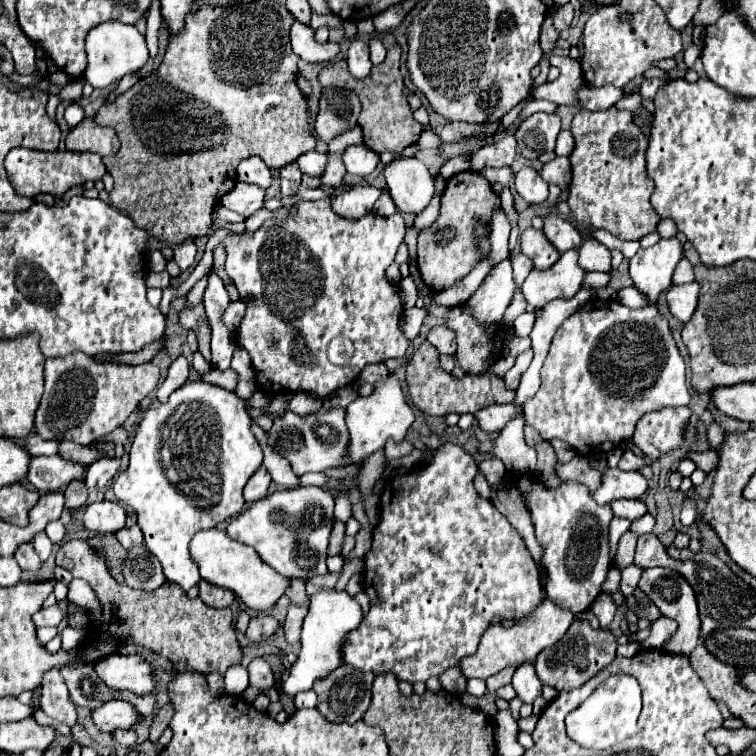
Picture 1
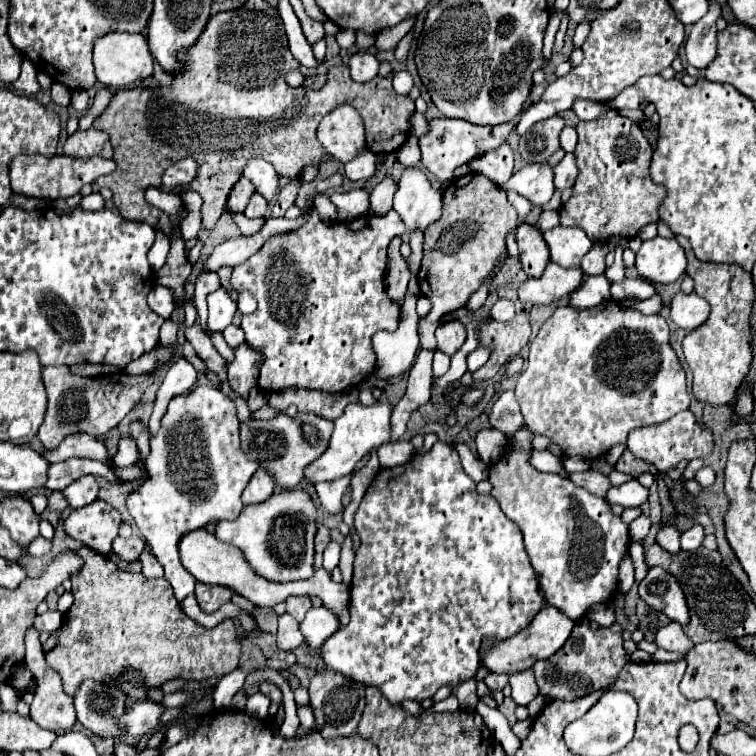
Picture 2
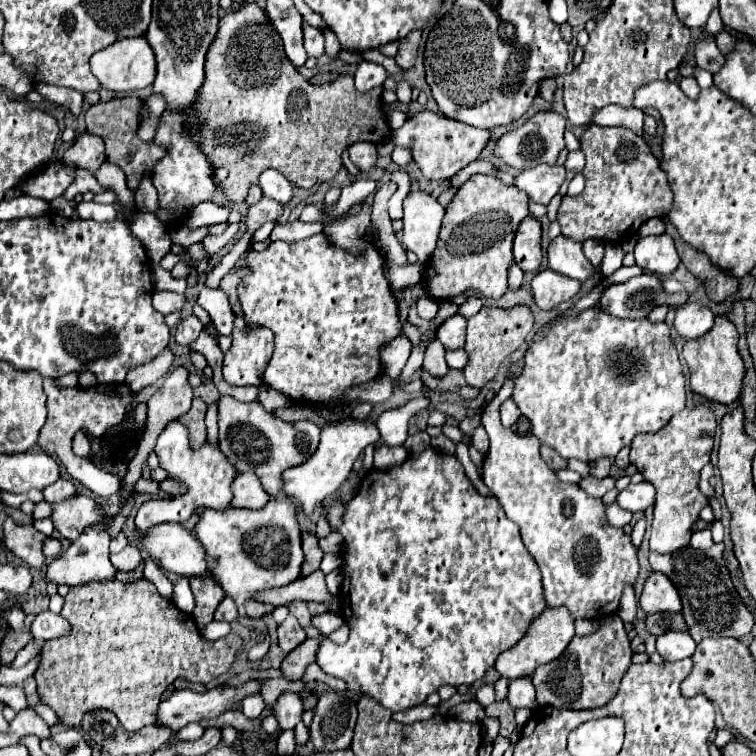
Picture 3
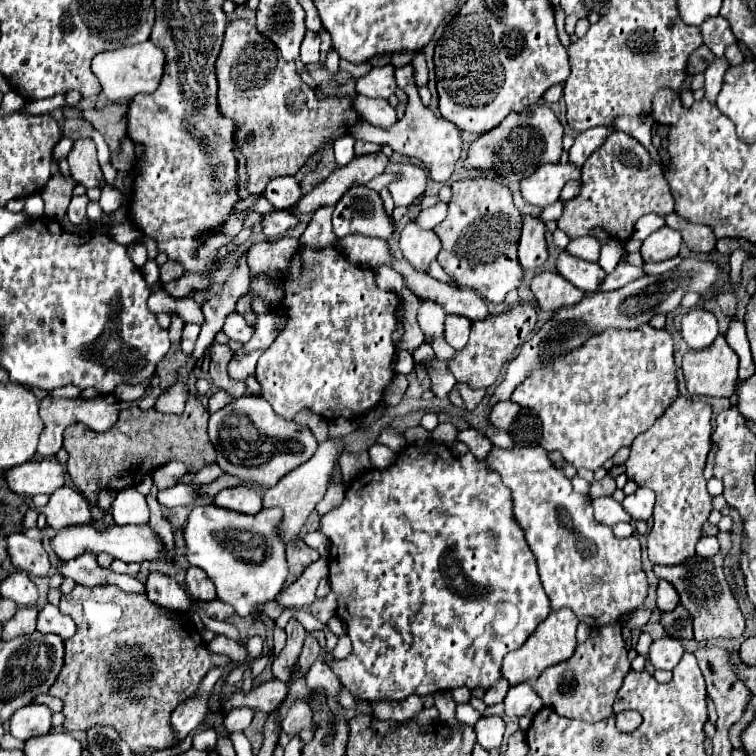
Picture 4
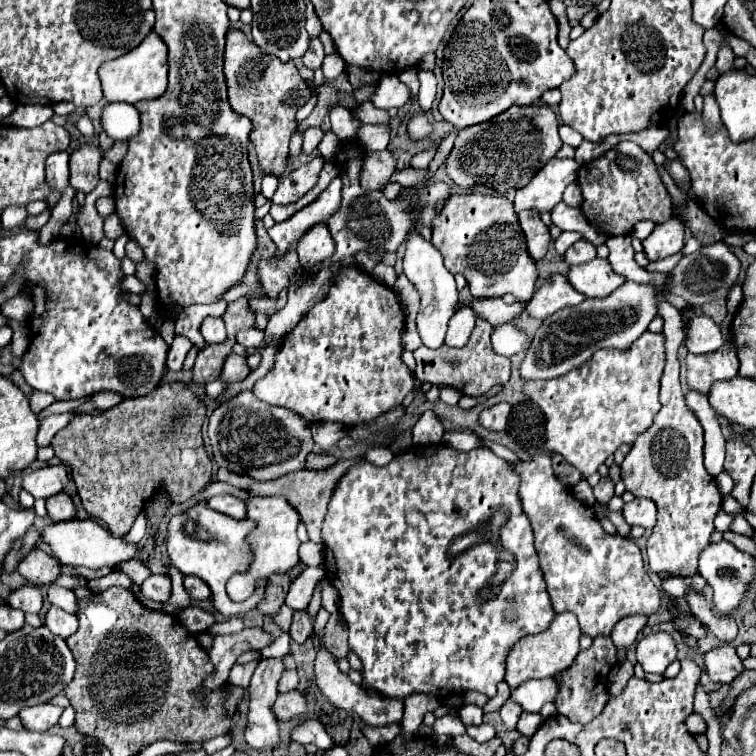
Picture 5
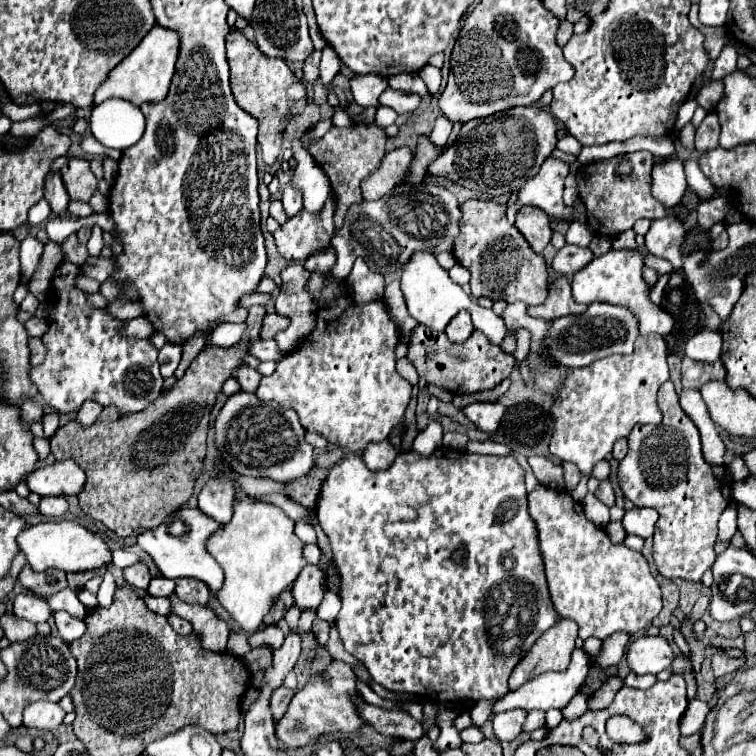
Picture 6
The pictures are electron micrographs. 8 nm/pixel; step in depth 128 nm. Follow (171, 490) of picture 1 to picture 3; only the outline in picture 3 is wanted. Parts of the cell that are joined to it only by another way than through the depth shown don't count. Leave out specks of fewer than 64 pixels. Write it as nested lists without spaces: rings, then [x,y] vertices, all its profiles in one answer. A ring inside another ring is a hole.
[[[172,420],[156,442],[156,454],[158,454],[159,466],[166,470],[170,480],[186,484],[186,492],[182,496],[172,498],[152,498],[144,502],[134,518],[134,524],[140,532],[148,532],[152,526],[164,524],[164,522],[186,522],[192,514],[198,510],[226,510],[232,502],[232,480],[236,478],[236,466],[220,452],[220,446],[212,446],[208,440],[200,448],[192,448],[188,430],[182,428],[178,420]],[[178,578],[174,582],[174,592],[172,592],[172,602],[186,614],[192,614],[194,610],[194,596],[192,596],[192,590],[190,590],[190,582],[188,578]]]

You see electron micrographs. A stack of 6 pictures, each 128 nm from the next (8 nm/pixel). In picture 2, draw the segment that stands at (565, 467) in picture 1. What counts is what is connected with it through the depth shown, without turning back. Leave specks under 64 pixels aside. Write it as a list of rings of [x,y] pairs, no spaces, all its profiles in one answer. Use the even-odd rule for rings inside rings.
[[[586,470],[586,472],[574,472],[572,474],[572,482],[576,486],[582,486],[582,488],[588,488],[592,494],[596,496],[606,496],[608,488],[610,488],[610,480],[608,476],[596,472],[596,470]]]

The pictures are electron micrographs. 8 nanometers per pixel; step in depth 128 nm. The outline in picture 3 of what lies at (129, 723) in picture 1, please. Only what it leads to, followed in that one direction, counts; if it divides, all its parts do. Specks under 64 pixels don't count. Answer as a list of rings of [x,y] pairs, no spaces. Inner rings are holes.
[[[252,680],[238,688],[214,688],[204,694],[192,690],[178,690],[164,700],[156,712],[156,724],[162,728],[180,730],[190,722],[216,718],[226,712],[234,702],[260,692],[260,682]]]

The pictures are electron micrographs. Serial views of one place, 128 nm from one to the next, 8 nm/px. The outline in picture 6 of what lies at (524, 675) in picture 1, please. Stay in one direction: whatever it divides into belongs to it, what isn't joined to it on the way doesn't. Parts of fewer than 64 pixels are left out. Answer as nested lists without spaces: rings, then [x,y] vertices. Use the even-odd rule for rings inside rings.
[[[512,710],[512,712],[498,712],[492,716],[494,722],[494,734],[500,742],[510,742],[520,734],[520,728],[524,724],[526,712],[524,710]]]

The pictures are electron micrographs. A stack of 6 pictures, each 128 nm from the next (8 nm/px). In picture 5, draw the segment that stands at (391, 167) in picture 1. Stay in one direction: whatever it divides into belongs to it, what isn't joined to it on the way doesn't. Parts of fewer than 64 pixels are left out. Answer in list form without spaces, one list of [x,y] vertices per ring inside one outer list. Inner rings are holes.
[[[412,234],[404,242],[404,248],[406,248],[406,252],[404,252],[404,274],[416,286],[416,290],[422,296],[420,312],[416,316],[416,324],[420,330],[418,334],[420,334],[424,346],[440,348],[444,344],[448,320],[454,314],[454,306],[458,302],[458,290],[454,284],[454,276],[446,270],[446,266],[442,264],[442,254],[432,246],[430,240],[426,240],[418,234]]]

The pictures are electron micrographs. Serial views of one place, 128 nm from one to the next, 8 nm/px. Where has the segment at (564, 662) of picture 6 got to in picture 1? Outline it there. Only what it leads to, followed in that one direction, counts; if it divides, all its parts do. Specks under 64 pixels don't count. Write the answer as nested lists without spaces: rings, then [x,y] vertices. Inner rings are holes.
[[[544,598],[542,604],[536,606],[534,612],[530,612],[524,620],[514,622],[512,626],[504,626],[504,624],[490,624],[486,628],[486,632],[482,634],[482,642],[476,650],[476,654],[466,656],[466,660],[462,660],[458,666],[462,670],[462,674],[466,678],[488,678],[496,672],[500,672],[504,666],[520,666],[524,662],[532,662],[540,650],[554,646],[568,630],[568,626],[572,624],[574,614],[560,608],[552,598]]]

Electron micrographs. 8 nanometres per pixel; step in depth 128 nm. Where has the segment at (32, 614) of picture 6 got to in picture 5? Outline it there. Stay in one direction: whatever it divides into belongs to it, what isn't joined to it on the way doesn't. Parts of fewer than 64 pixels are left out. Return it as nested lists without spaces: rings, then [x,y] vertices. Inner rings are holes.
[[[24,584],[16,590],[10,592],[8,596],[8,604],[12,608],[18,608],[22,612],[32,612],[32,614],[38,614],[40,608],[42,608],[42,594],[36,586],[32,584]]]

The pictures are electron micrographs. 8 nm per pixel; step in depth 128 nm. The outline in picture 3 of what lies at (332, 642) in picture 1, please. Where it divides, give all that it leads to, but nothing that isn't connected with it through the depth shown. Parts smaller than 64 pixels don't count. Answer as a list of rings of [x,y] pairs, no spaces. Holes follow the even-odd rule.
[[[324,612],[324,614],[318,614],[318,616],[312,616],[312,624],[314,624],[316,630],[320,630],[322,636],[330,636],[342,622],[344,620],[342,620],[340,614],[328,614],[328,612]]]

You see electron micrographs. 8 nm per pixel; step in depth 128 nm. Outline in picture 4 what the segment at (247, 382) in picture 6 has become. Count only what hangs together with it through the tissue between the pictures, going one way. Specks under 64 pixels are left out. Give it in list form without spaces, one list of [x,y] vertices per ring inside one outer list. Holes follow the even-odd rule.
[[[212,342],[210,346],[210,376],[212,376],[212,382],[228,392],[232,398],[238,398],[242,394],[246,394],[246,384],[244,382],[234,382],[228,378],[228,372],[226,372],[226,366],[228,362],[232,360],[234,352],[226,346],[226,344],[220,344],[220,342]]]

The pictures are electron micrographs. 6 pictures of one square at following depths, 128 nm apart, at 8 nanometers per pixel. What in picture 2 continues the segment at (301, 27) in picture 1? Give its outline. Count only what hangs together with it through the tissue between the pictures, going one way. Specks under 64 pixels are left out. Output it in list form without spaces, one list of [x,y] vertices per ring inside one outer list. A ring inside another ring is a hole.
[[[282,4],[278,10],[280,10],[280,16],[282,16],[284,26],[286,26],[286,34],[288,34],[288,40],[290,40],[290,52],[292,52],[292,56],[294,56],[302,66],[309,68],[320,66],[320,62],[318,62],[316,56],[314,56],[310,42],[308,42],[306,36],[302,34],[300,22],[296,20],[296,14],[294,14],[292,6],[290,6],[290,4]],[[340,29],[336,36],[336,41],[340,48],[350,49],[355,45],[356,34],[350,29]]]

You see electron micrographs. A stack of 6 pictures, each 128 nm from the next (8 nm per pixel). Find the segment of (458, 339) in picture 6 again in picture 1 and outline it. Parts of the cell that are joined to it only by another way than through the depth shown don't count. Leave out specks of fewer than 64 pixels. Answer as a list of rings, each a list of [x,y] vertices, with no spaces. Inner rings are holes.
[[[434,326],[428,332],[428,342],[432,346],[436,346],[436,350],[440,354],[452,354],[454,356],[454,352],[456,352],[456,336],[446,326]]]

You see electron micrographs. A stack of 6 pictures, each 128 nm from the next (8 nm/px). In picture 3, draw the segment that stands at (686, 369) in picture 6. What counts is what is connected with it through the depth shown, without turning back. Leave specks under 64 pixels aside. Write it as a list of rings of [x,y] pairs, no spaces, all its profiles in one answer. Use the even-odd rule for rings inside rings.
[[[718,314],[716,326],[712,326],[712,332],[708,332],[708,336],[700,336],[700,340],[688,340],[684,344],[682,354],[690,366],[690,388],[694,394],[700,394],[706,400],[712,400],[718,404],[732,404],[738,400],[746,368],[744,368],[742,356],[738,354],[736,326],[728,318]]]

